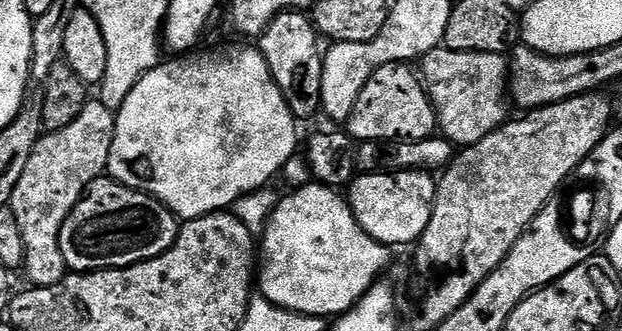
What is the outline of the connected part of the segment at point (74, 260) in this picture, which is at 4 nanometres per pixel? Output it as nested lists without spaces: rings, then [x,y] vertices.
[[[103,176],[88,187],[79,198],[76,208],[72,208],[68,220],[64,220],[60,228],[60,252],[66,261],[67,271],[76,274],[90,274],[93,270],[124,270],[168,252],[168,248],[172,248],[178,239],[179,229],[178,215],[173,214],[160,200],[142,190],[128,188],[109,176]]]

